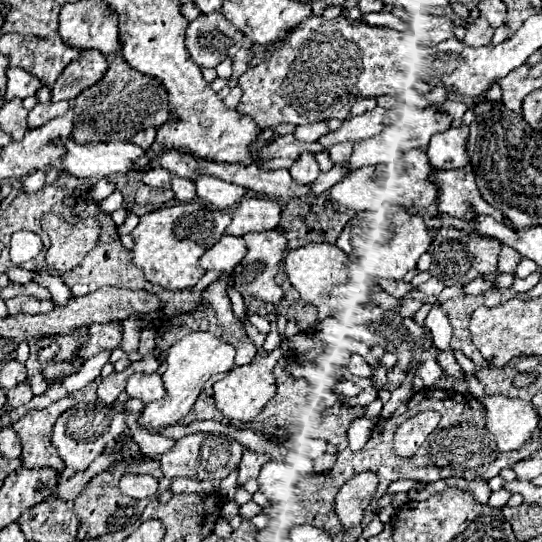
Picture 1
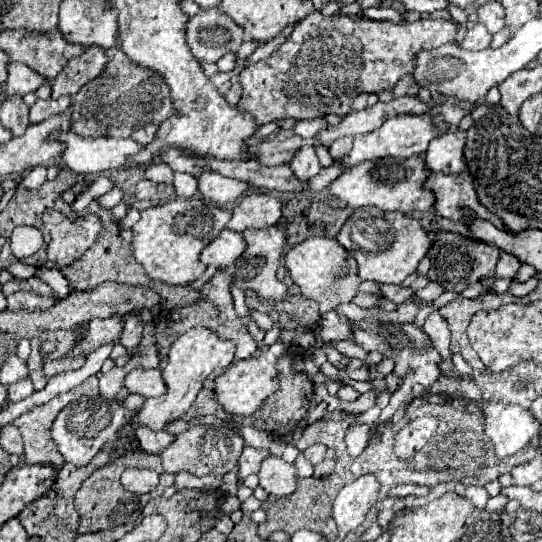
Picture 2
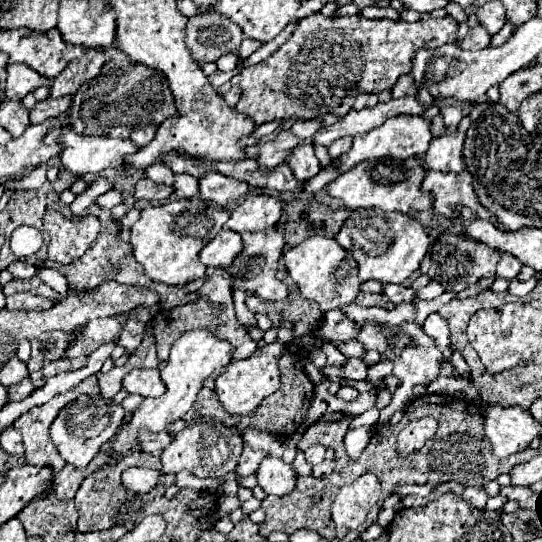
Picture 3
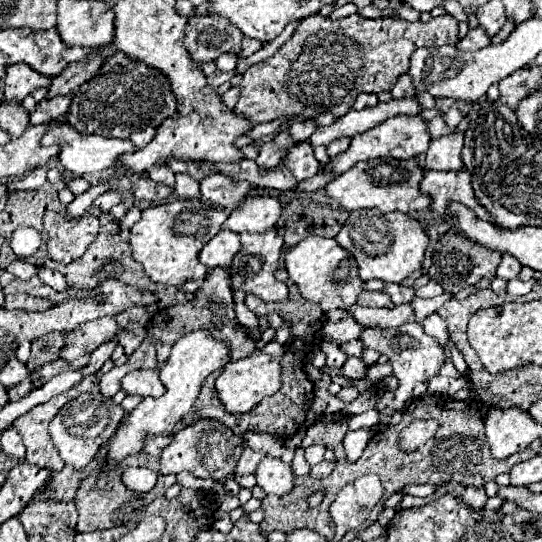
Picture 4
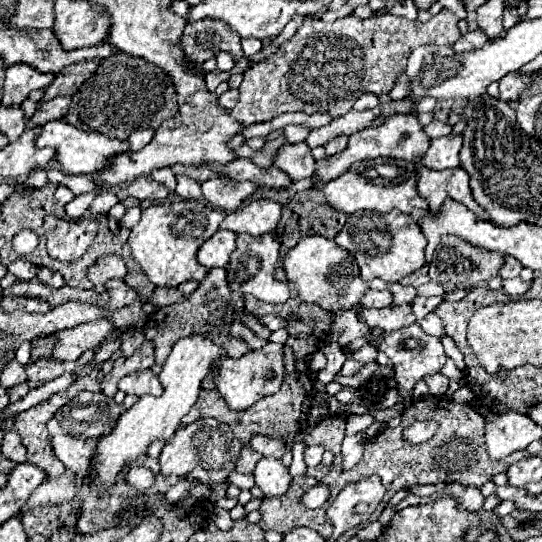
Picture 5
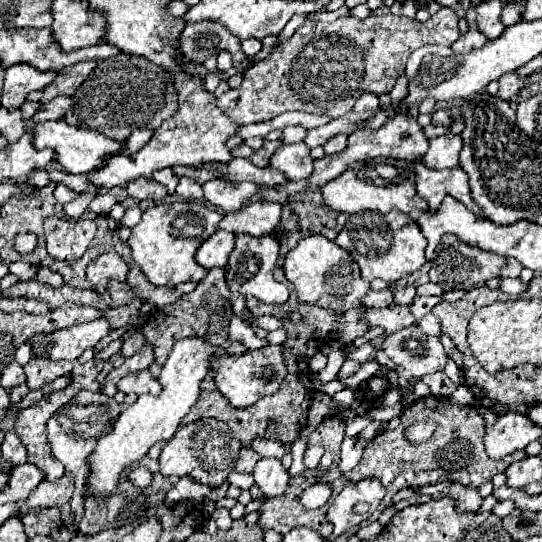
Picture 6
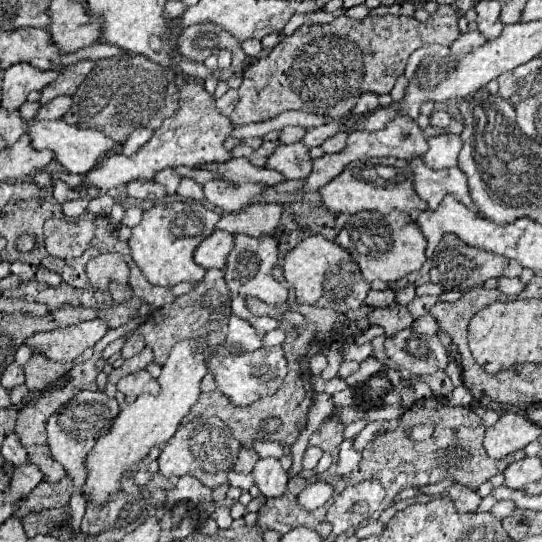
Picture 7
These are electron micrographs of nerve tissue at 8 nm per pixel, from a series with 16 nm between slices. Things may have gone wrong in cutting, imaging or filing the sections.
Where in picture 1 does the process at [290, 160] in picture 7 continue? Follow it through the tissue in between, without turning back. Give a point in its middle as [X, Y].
[305, 171]

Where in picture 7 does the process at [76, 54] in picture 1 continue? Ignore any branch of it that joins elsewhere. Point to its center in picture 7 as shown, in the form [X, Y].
[32, 46]

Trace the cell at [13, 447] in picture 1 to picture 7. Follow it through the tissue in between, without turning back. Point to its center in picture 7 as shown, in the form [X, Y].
[12, 451]

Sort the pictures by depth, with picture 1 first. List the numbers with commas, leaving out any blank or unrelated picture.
1, 2, 3, 4, 5, 6, 7

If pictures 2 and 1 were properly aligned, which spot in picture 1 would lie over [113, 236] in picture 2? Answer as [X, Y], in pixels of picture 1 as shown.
[112, 241]

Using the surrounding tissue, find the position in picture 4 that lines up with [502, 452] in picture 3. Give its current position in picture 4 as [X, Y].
[502, 452]

